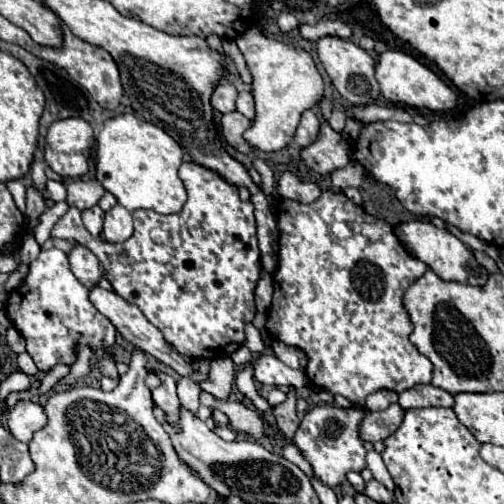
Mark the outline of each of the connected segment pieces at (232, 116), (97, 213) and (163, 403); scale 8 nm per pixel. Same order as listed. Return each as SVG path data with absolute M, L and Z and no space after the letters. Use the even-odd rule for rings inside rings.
M229 112L229 114L221 116L221 130L223 130L223 136L225 136L227 144L233 146L237 152L243 152L243 154L251 152L251 146L241 138L241 134L249 126L251 126L251 122L239 112Z
M93 206L93 208L89 208L89 210L83 212L83 224L91 232L91 236L95 236L95 238L101 236L103 216L105 216L105 212L99 206Z
M155 372L161 378L161 386L153 390L153 400L155 404L165 412L165 418L171 426L177 426L179 422L179 398L177 398L177 388L175 388L175 380L165 374L165 372Z

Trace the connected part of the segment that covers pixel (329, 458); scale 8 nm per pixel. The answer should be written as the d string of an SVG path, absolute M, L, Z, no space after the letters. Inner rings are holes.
M331 404L315 406L299 424L299 430L293 436L295 446L303 454L303 458L311 464L315 478L319 478L327 486L339 486L345 480L349 470L361 472L365 468L365 446L359 436L357 424L367 414L367 410L359 408L337 408Z

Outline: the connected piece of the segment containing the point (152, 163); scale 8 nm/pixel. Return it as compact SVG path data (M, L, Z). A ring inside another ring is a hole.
M135 114L109 118L97 134L97 180L129 212L149 208L159 214L175 214L183 208L187 192L177 176L181 158L181 146L165 130Z

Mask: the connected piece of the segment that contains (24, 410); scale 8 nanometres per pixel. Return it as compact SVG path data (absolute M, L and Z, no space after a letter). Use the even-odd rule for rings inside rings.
M19 402L9 412L9 418L7 418L9 432L21 442L29 442L33 434L45 424L47 424L47 418L45 418L43 406L35 402Z

